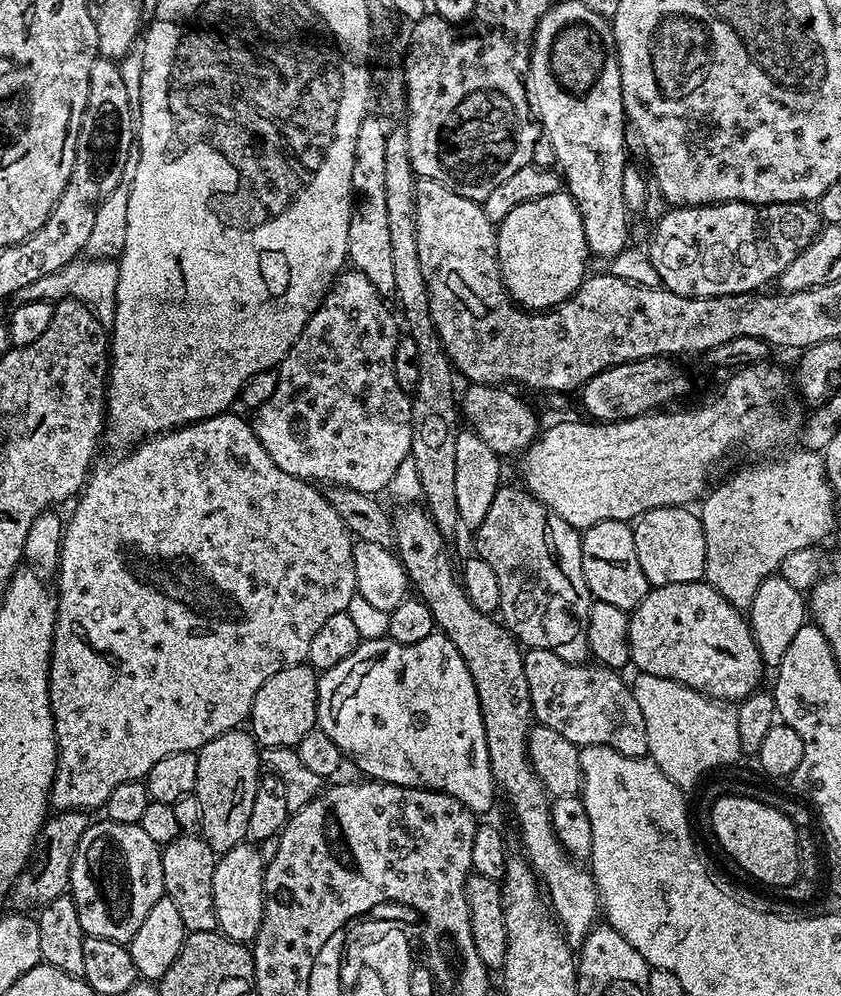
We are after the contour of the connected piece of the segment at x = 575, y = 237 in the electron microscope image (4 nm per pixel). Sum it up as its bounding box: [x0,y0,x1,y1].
[496,191,590,310]

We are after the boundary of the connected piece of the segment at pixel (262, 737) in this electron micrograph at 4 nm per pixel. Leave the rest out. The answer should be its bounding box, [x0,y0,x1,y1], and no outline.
[250,663,317,749]

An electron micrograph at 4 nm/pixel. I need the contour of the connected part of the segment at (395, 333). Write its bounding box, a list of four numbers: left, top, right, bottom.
[250,270,412,494]

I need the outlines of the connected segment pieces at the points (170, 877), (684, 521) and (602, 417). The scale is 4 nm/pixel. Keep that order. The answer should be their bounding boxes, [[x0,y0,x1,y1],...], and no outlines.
[[162,834,218,932],[631,507,706,587],[578,358,688,422]]

